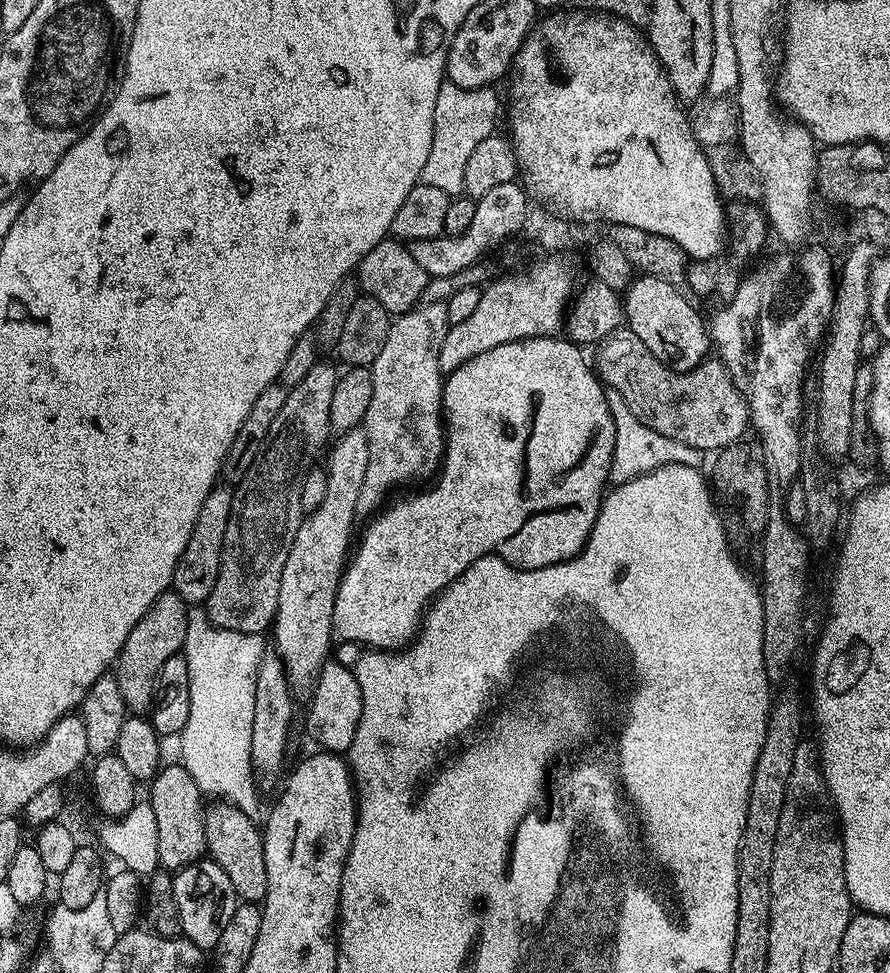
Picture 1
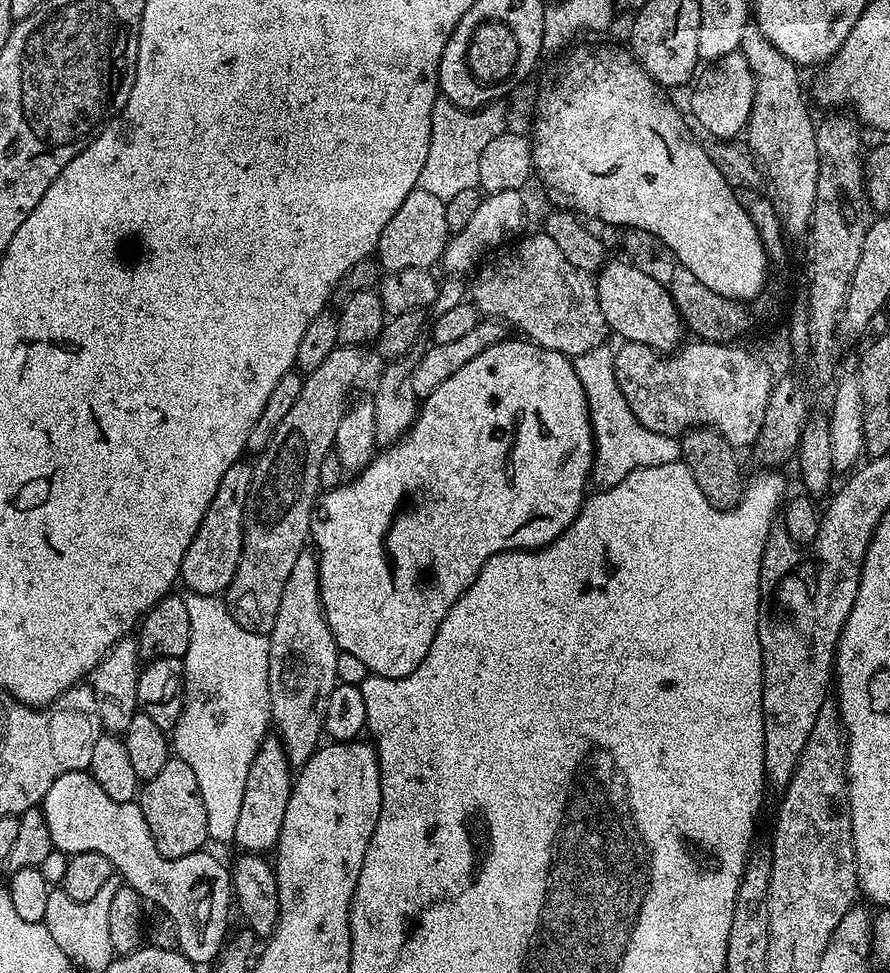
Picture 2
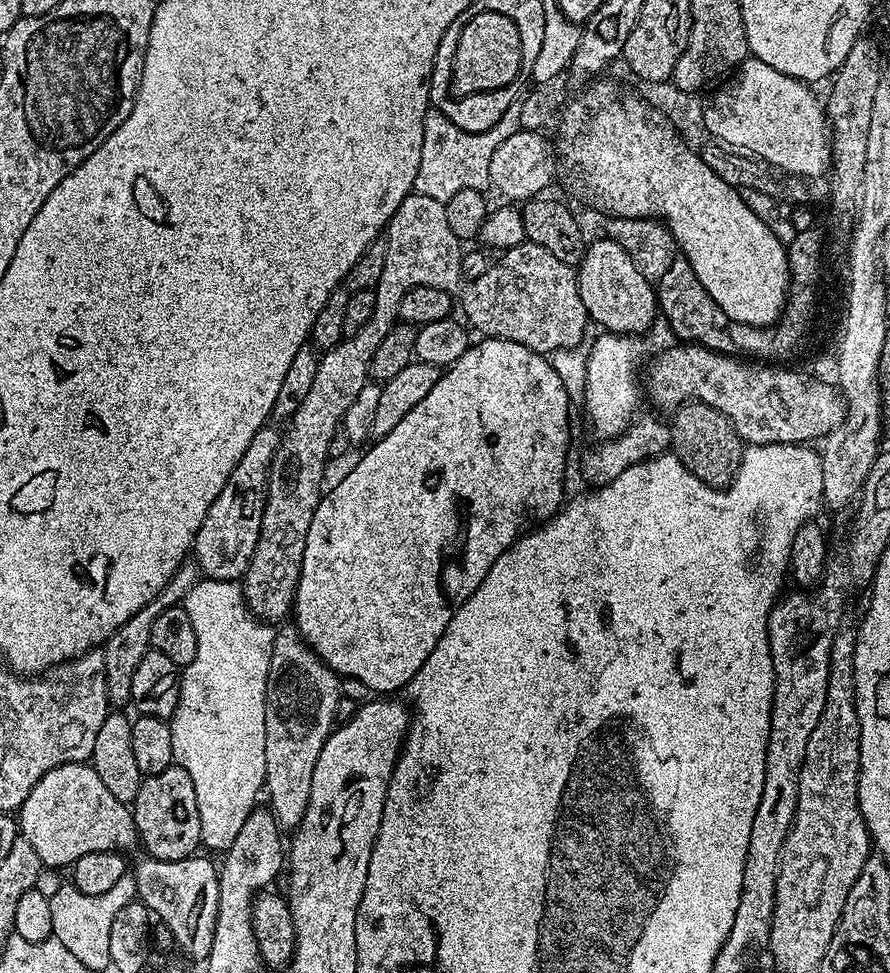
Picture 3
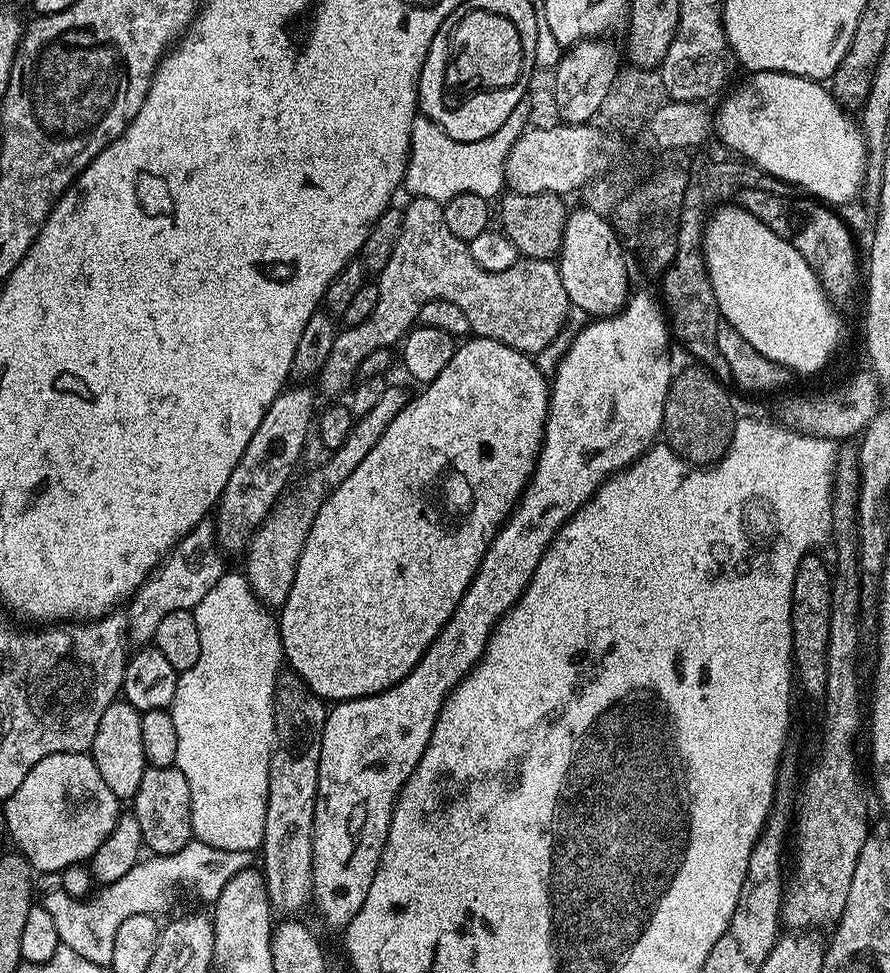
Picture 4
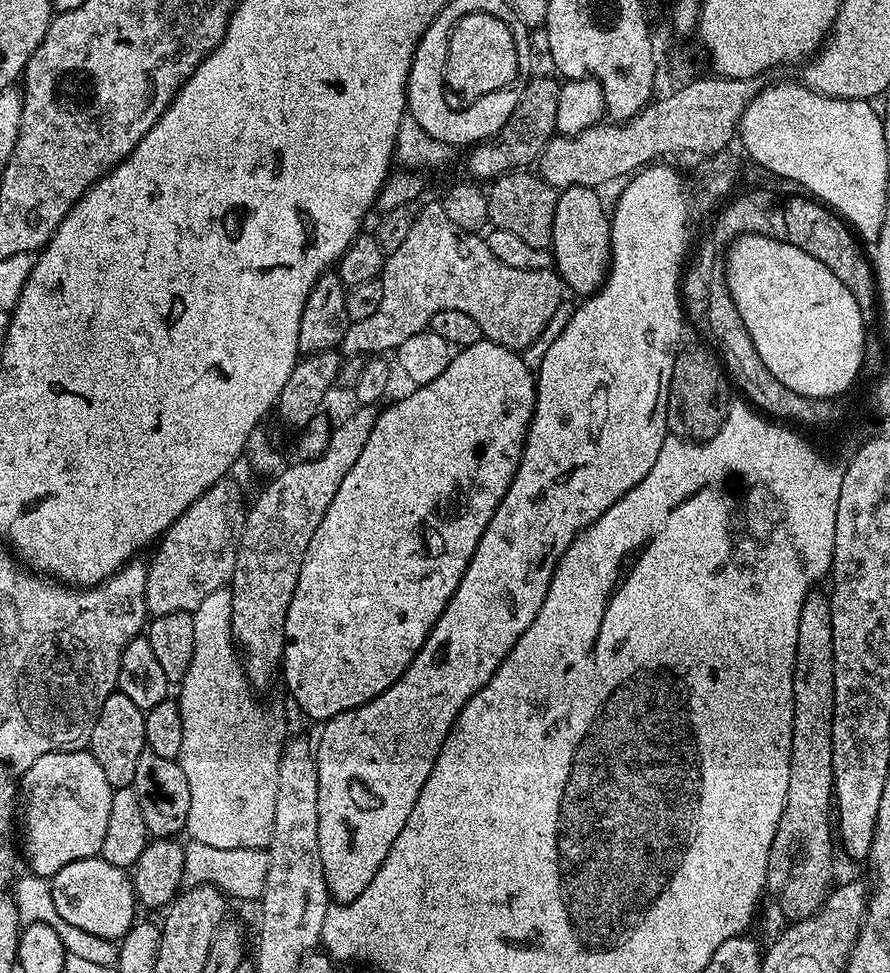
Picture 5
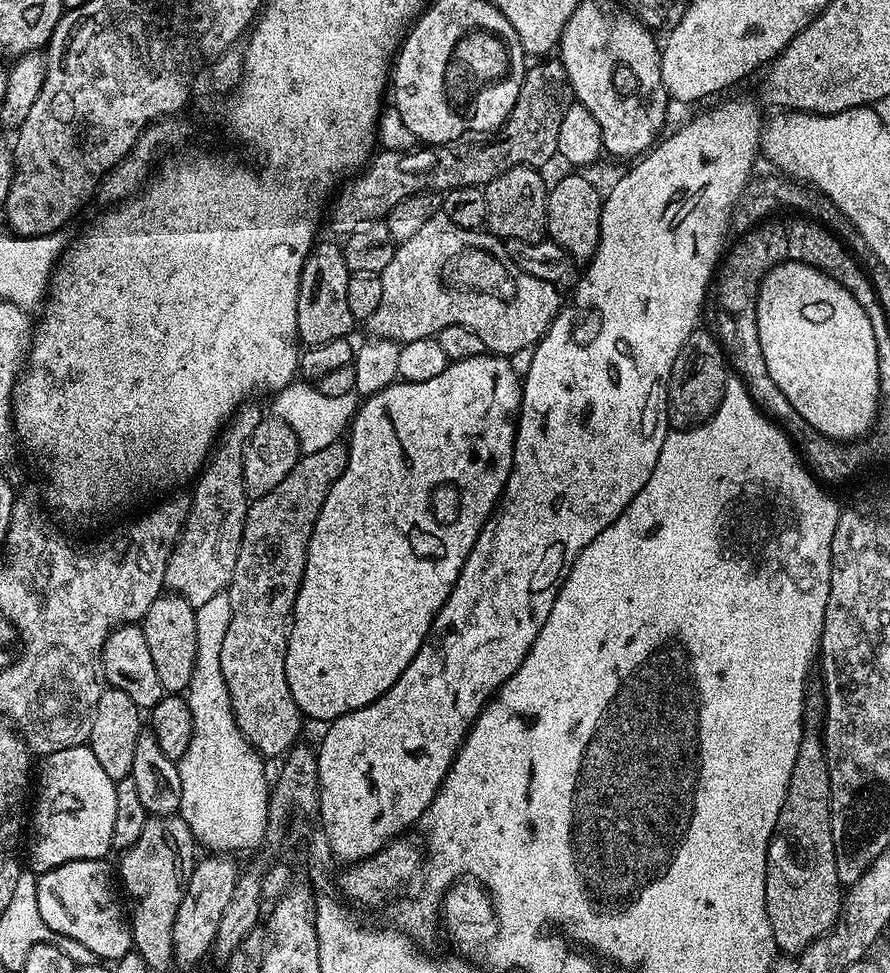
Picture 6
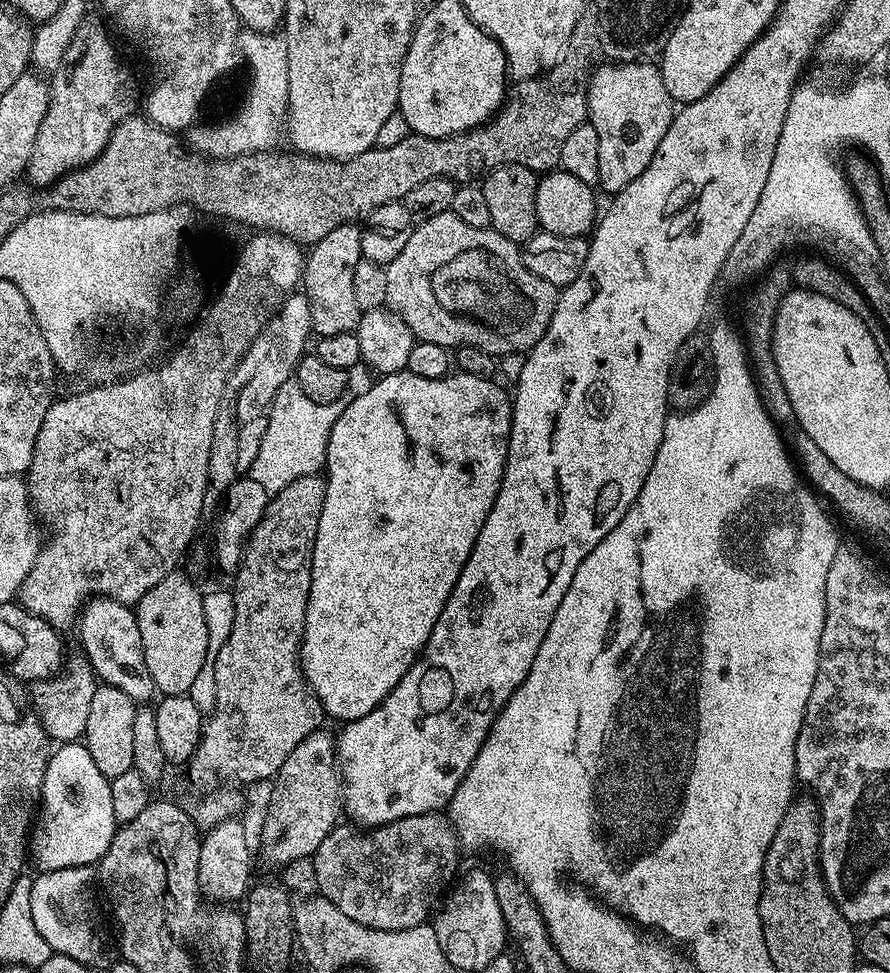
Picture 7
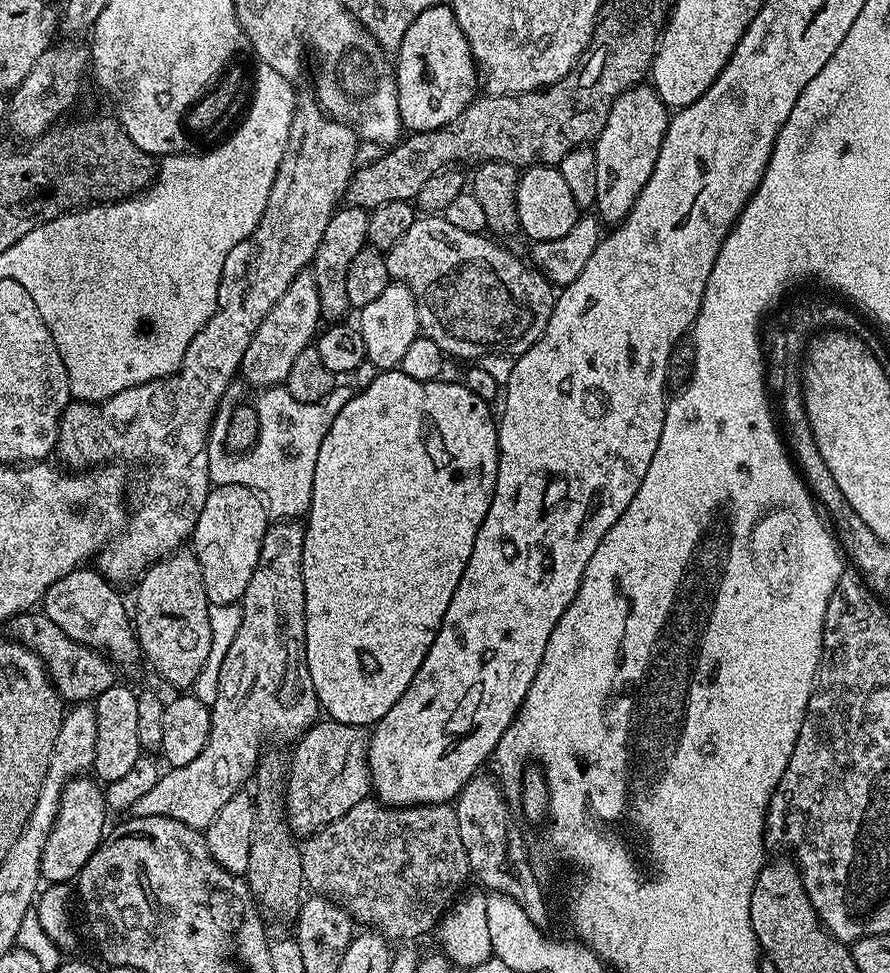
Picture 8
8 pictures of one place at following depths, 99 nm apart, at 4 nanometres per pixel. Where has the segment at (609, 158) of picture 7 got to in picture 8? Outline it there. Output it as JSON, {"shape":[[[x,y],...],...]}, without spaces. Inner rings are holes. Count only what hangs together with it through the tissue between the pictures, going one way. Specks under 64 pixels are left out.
{"shape":[[[651,86],[627,88],[614,102],[606,118],[606,126],[594,141],[598,162],[598,194],[594,212],[605,225],[615,226],[630,214],[638,194],[658,162],[658,150],[668,129],[670,109]]]}

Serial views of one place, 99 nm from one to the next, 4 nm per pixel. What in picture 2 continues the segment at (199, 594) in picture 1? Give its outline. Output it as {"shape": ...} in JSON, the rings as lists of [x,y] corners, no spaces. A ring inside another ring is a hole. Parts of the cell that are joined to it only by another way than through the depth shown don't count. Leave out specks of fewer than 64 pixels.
{"shape":[[[237,462],[234,466],[230,466],[230,470],[226,470],[226,474],[222,474],[222,482],[218,482],[218,494],[214,494],[214,498],[182,558],[180,580],[188,587],[189,593],[197,592],[203,596],[220,596],[227,593],[230,582],[238,570],[238,562],[242,558],[242,546],[244,545],[244,511],[248,505],[253,470],[251,463],[244,463]]]}

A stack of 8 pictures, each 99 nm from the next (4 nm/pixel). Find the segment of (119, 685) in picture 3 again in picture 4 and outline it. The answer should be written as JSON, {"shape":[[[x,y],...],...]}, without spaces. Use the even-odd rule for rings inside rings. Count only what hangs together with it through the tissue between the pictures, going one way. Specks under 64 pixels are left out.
{"shape":[[[205,518],[201,524],[194,526],[190,534],[186,534],[167,556],[161,560],[154,571],[148,575],[144,585],[130,597],[126,604],[128,617],[127,639],[144,646],[155,641],[158,622],[166,618],[166,614],[186,612],[198,606],[202,598],[222,578],[226,571],[225,553],[220,551],[220,544],[216,540],[216,525],[211,519]]]}

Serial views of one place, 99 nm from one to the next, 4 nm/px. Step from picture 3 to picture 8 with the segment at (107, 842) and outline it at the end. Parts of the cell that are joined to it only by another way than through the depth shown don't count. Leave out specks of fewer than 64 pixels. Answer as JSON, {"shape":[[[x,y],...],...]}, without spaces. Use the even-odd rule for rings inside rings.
{"shape":[[[72,778],[62,790],[62,798],[58,806],[58,814],[50,834],[46,838],[46,846],[40,863],[41,881],[49,885],[65,884],[75,881],[80,875],[82,866],[94,854],[101,840],[106,835],[104,816],[106,805],[101,785],[95,779]]]}

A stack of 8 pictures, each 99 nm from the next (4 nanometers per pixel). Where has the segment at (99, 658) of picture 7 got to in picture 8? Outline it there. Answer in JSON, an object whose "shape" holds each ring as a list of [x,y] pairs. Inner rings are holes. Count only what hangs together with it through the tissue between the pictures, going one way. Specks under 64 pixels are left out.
{"shape":[[[78,566],[50,585],[42,601],[42,611],[54,626],[58,626],[58,630],[62,630],[62,634],[74,638],[74,642],[95,648],[113,662],[121,660],[124,664],[132,664],[141,659],[140,643],[136,641],[129,605],[127,608],[115,591],[119,592],[112,581],[104,579],[95,567]]]}

